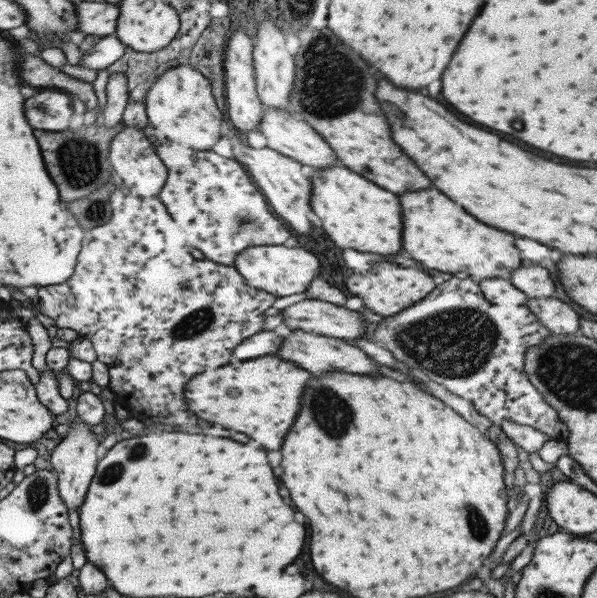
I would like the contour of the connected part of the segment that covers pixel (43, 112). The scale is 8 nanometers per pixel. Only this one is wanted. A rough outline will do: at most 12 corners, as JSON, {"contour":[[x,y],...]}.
{"contour":[[47,90],[27,100],[33,128],[68,130],[74,99]]}

